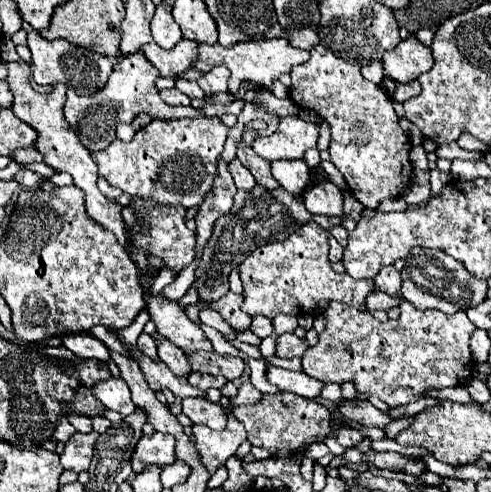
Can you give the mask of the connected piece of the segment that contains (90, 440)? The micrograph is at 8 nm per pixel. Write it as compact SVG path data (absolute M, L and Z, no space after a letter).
M91 431L91 433L75 433L67 443L65 443L65 451L61 453L61 465L63 469L71 469L75 473L87 471L91 465L91 457L93 457L93 449L95 449L95 441L97 441L99 433Z

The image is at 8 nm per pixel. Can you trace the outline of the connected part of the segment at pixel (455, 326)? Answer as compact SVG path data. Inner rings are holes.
M333 301L325 311L327 327L319 335L317 345L309 347L303 355L303 371L309 377L315 377L323 383L353 383L357 393L377 395L381 401L389 403L391 407L407 405L411 401L421 399L427 389L443 389L443 387L459 387L467 385L473 377L473 361L469 351L469 339L475 331L475 325L469 321L465 311L457 311L453 315L441 313L437 309L421 311L413 307L409 301L401 303L399 319L389 319L385 323L375 321L371 315L347 307L339 301Z

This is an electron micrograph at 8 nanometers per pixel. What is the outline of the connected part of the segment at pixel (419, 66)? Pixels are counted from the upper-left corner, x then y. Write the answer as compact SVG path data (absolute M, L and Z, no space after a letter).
M415 33L403 39L395 49L383 55L385 77L397 83L409 83L423 75L433 65L433 55L427 45L423 45Z

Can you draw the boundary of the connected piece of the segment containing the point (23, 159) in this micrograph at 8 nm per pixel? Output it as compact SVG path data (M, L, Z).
M17 149L13 159L21 165L29 165L29 163L39 163L41 155L37 153L37 149Z

